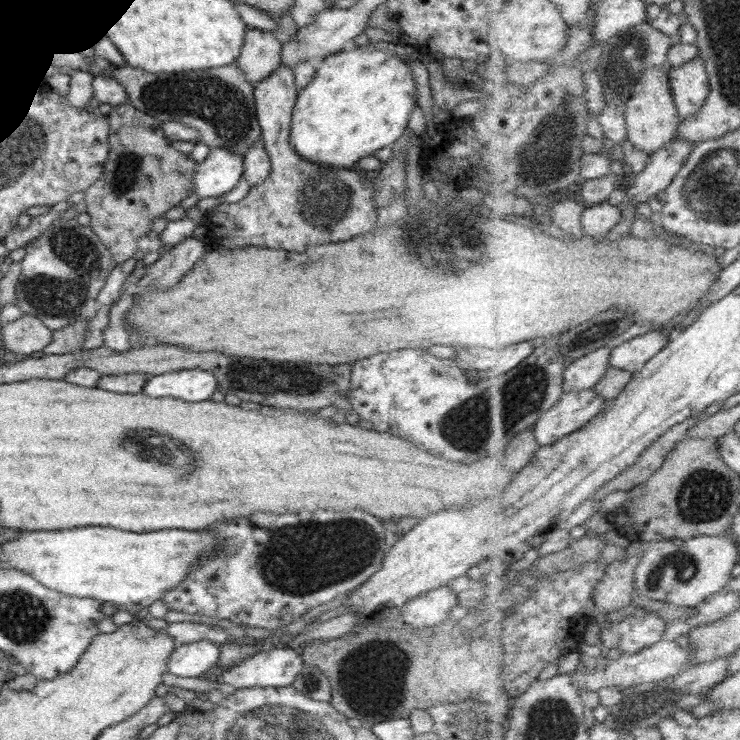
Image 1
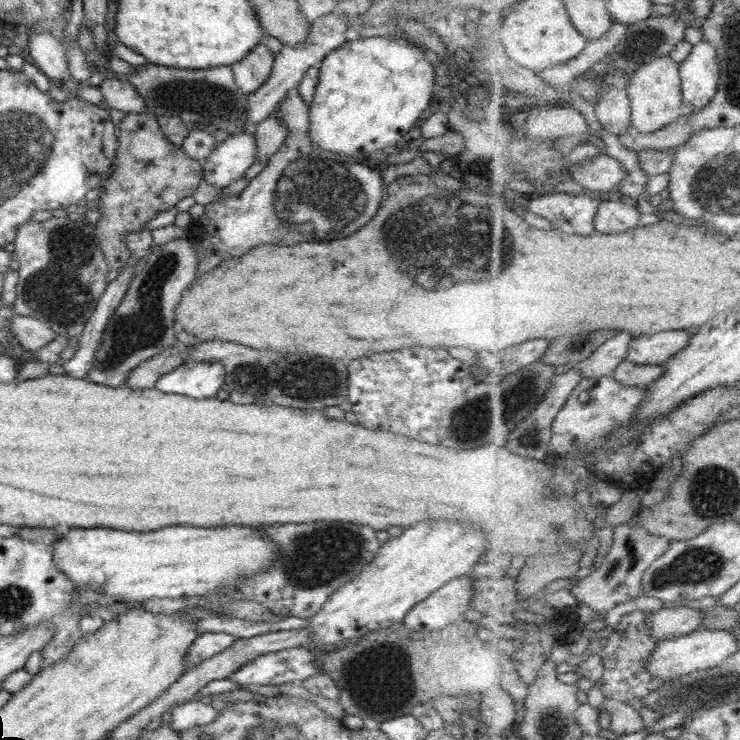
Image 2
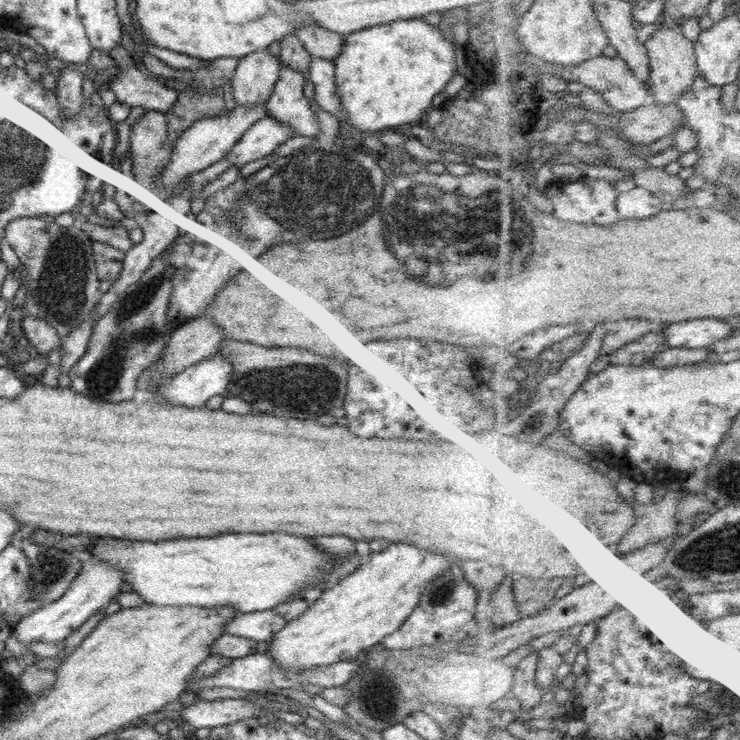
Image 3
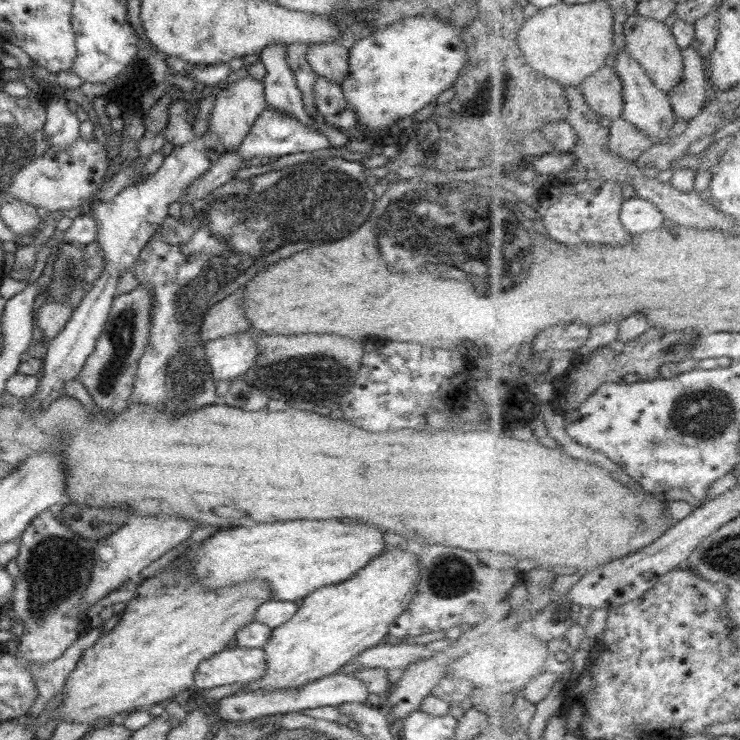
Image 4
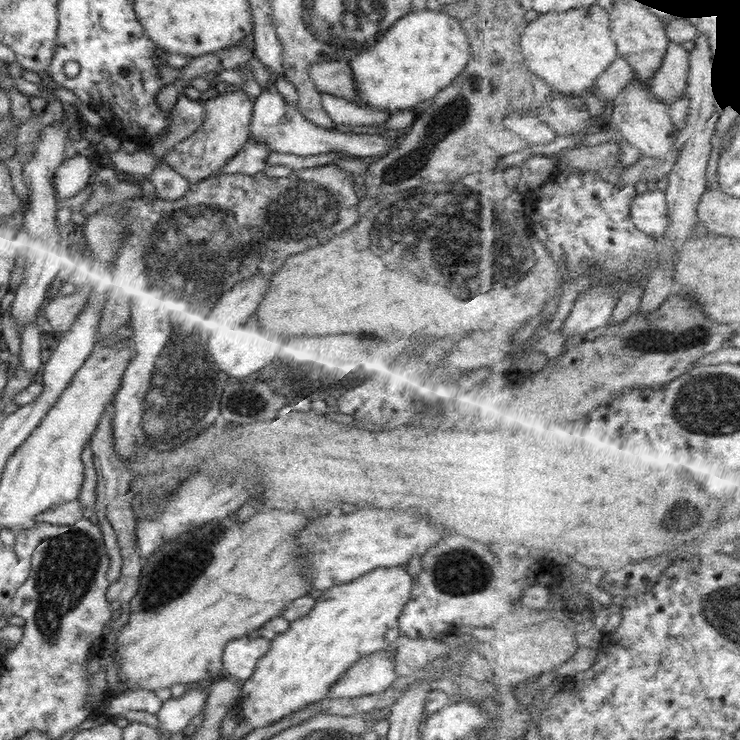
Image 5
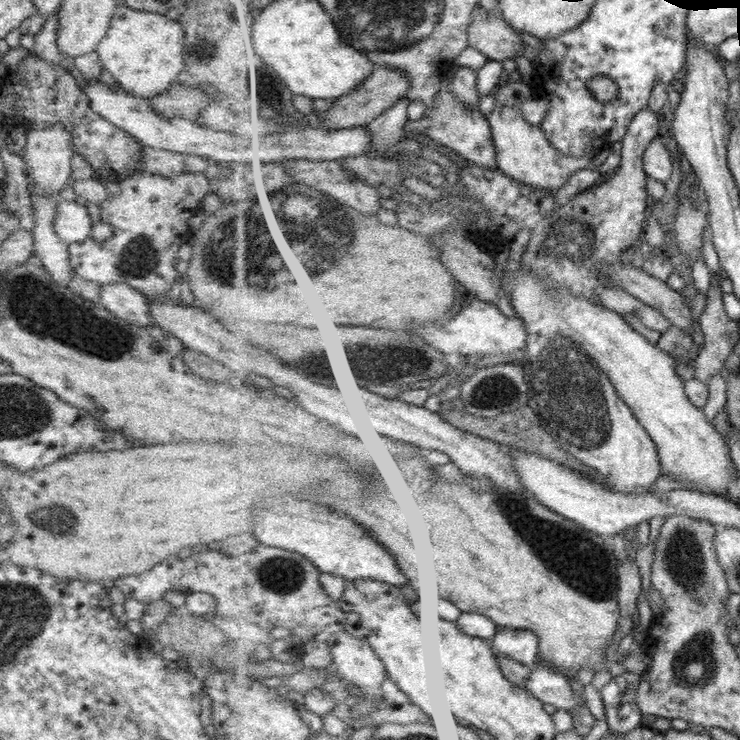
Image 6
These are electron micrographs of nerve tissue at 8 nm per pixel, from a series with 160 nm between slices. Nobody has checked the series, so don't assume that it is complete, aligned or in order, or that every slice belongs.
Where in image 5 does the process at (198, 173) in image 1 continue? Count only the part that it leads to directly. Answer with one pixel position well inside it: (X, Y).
(280, 129)

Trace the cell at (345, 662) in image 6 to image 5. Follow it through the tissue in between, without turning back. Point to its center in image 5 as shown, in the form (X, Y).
(371, 675)

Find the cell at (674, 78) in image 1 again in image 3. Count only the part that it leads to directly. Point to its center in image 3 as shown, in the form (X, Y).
(721, 50)

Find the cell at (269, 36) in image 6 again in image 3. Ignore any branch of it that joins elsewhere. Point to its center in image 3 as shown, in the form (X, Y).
(386, 75)

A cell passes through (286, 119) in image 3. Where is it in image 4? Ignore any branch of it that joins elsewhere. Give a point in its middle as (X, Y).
(281, 95)

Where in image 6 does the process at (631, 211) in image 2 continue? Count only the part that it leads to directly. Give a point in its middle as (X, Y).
(72, 224)

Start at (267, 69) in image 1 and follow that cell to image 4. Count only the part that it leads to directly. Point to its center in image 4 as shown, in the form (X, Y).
(237, 107)

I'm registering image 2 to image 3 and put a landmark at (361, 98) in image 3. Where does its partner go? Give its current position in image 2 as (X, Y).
(355, 106)

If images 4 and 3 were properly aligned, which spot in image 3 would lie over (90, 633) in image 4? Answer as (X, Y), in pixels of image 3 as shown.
(87, 637)

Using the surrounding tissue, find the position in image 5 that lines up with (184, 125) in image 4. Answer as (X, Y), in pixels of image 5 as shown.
(174, 128)

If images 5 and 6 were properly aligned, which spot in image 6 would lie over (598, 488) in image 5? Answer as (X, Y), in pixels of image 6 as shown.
(146, 492)

